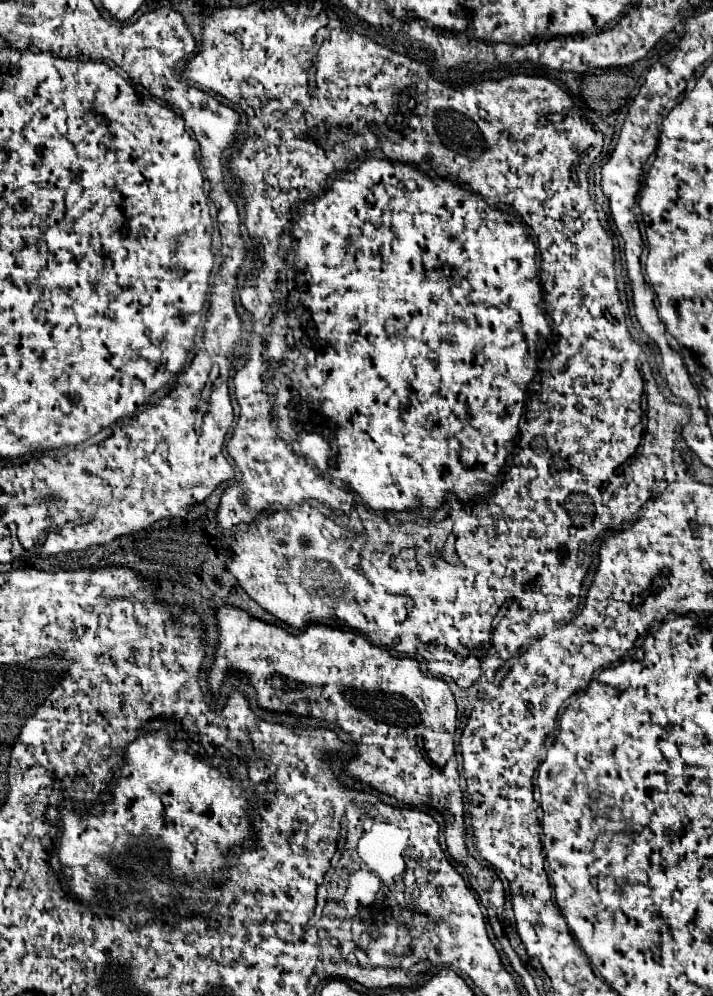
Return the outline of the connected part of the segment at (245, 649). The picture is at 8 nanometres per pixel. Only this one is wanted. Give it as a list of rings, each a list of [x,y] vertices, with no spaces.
[[[218,607],[218,649],[216,659],[210,669],[210,689],[214,693],[220,691],[220,683],[224,681],[226,669],[234,669],[250,679],[256,689],[258,705],[270,711],[292,711],[306,717],[318,717],[328,723],[338,725],[348,731],[352,739],[358,743],[358,759],[352,761],[348,771],[370,783],[374,789],[394,795],[402,803],[428,803],[434,809],[442,811],[446,821],[446,847],[448,853],[464,865],[466,875],[470,877],[470,885],[478,893],[482,905],[488,911],[502,913],[505,903],[505,891],[500,877],[494,869],[478,863],[466,849],[466,825],[464,825],[464,803],[460,789],[460,773],[458,759],[454,751],[454,733],[456,733],[456,701],[450,691],[450,685],[436,677],[426,677],[418,669],[414,659],[392,657],[386,649],[370,645],[364,637],[338,631],[324,625],[312,623],[304,633],[292,635],[278,625],[264,623],[256,617],[250,617],[246,611],[236,607]]]

